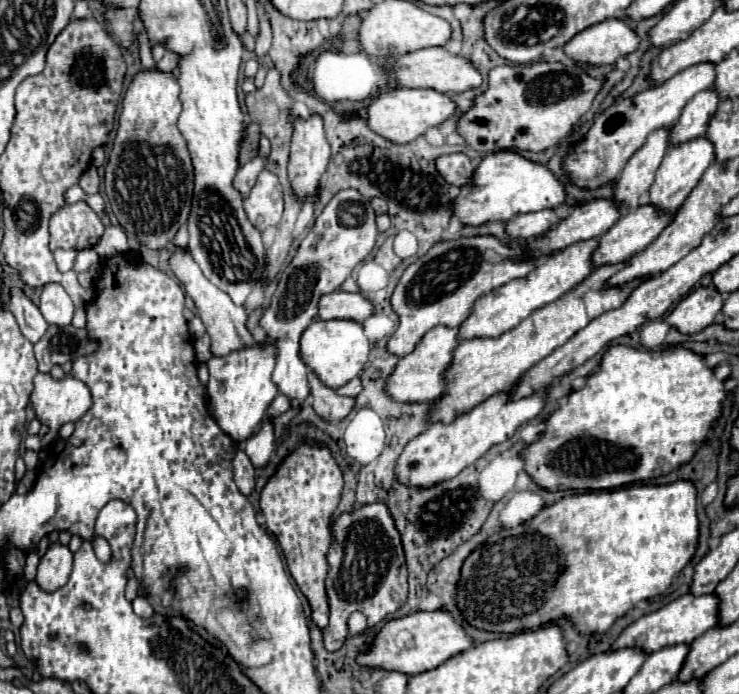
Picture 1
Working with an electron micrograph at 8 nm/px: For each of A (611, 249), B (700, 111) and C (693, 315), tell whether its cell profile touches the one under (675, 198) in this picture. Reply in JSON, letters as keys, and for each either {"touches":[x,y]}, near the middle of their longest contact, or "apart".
{"A":{"touches":[659,209]},"B":{"touches":[687,141]},"C":"apart"}

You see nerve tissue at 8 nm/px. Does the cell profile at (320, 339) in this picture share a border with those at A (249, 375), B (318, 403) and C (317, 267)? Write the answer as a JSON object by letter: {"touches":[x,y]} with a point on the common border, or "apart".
{"A":"apart","B":{"touches":[321,380]},"C":{"touches":[299,346]}}

